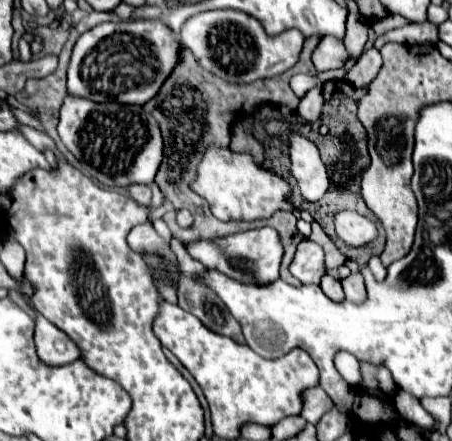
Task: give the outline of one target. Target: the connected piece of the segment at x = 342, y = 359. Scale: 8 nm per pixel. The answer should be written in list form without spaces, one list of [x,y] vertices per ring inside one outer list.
[[[339,351],[334,358],[334,364],[343,379],[352,388],[356,388],[361,381],[359,361],[346,351]]]

